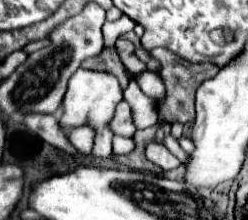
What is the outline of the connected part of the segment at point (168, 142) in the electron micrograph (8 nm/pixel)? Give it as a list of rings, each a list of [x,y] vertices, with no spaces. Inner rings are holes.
[[[164,136],[164,140],[162,140],[162,144],[178,158],[178,160],[186,160],[186,152],[178,146],[178,142],[176,142],[176,138],[174,136]]]

